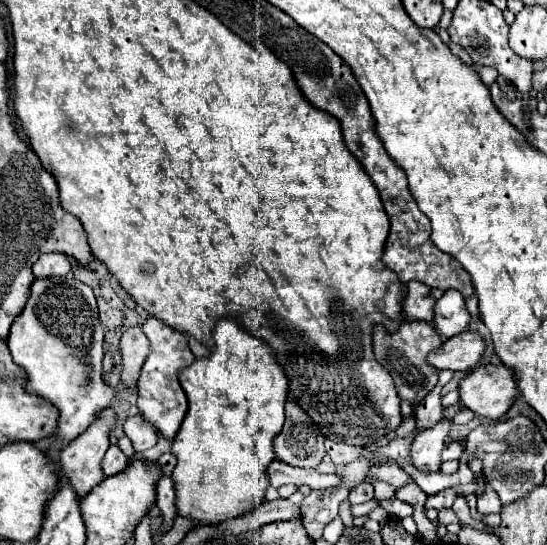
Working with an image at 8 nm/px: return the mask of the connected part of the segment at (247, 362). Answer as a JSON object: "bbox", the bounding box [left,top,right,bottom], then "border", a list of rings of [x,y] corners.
{"bbox":[171,317,289,523],"border":[[[229,317],[219,319],[211,337],[215,345],[209,355],[195,359],[179,373],[179,383],[187,395],[189,409],[171,445],[171,453],[177,457],[177,467],[171,475],[177,493],[177,513],[201,523],[221,523],[243,515],[265,499],[265,489],[269,487],[267,465],[275,459],[273,437],[283,427],[285,399],[289,395],[289,377],[279,365],[279,353],[271,351],[263,339],[253,337],[239,321]]]}

